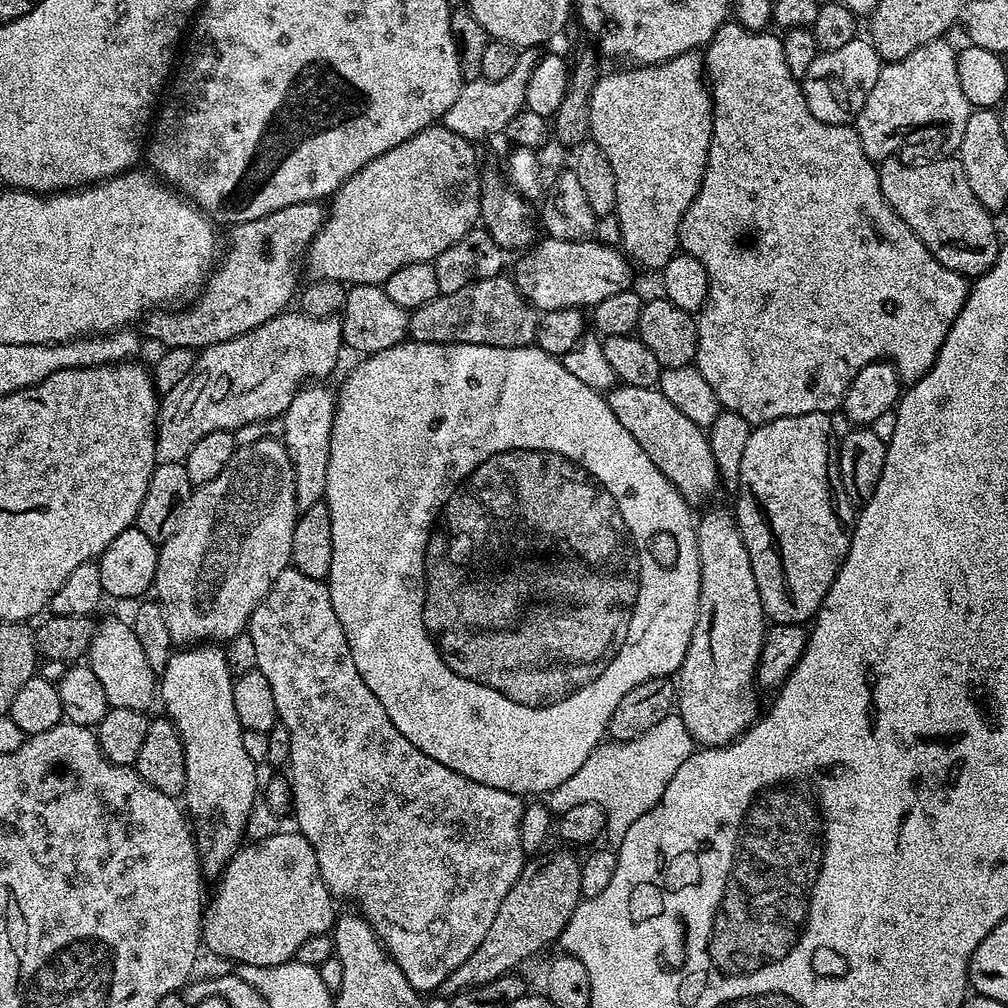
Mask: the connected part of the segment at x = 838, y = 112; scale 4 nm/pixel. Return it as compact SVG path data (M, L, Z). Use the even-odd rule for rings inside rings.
M857 38L838 46L821 51L810 62L810 70L802 78L804 97L810 106L810 114L827 124L852 124L862 110L874 82L882 67L880 55L867 39Z

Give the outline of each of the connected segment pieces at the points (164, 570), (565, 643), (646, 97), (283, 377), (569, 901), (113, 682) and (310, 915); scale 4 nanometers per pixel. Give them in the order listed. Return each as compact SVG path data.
M279 439L276 440L252 440L249 444L241 443L237 447L234 458L230 458L230 466L214 478L214 482L206 482L199 485L193 491L190 498L190 506L186 506L186 514L182 518L182 526L170 537L165 544L159 545L156 558L156 583L154 585L155 599L160 609L166 614L166 627L170 630L170 638L176 646L200 646L205 642L227 642L234 638L239 632L245 631L248 619L254 614L254 610L260 604L261 593L256 592L259 584L271 586L276 581L276 576L282 574L292 563L292 543L294 542L294 526L298 509L296 506L296 475L290 462L288 449L284 447Z
M409 338L398 346L390 346L388 350L365 355L361 360L364 361L345 378L344 385L338 388L323 499L323 503L327 504L330 510L331 537L334 538L334 554L326 583L330 602L334 602L334 614L338 614L338 622L342 622L346 642L354 654L354 666L358 666L362 682L366 682L366 686L374 690L374 698L378 698L386 714L390 714L390 722L394 722L400 733L410 742L414 742L414 746L418 746L422 754L434 758L434 762L442 762L442 766L450 766L450 770L474 782L514 792L521 798L532 798L528 796L534 795L535 792L553 792L555 788L562 786L562 782L566 782L566 778L570 778L570 774L578 770L578 766L582 766L582 762L586 762L588 755L605 739L608 723L618 702L622 702L622 698L626 698L626 694L630 694L634 686L642 686L642 682L659 676L668 678L679 673L680 663L686 658L686 650L694 634L700 597L700 555L694 516L692 520L693 509L683 494L664 477L662 470L658 470L658 466L650 462L646 450L642 450L642 446L634 442L626 426L622 426L622 422L614 418L614 410L610 410L607 399L590 386L586 386L586 382L578 382L578 378L574 378L574 374L570 374L570 370L566 370L566 366L557 357L546 354L541 348L431 344Z
M699 51L678 54L674 58L665 60L663 64L646 64L643 66L625 67L625 72L612 72L609 76L601 75L589 98L589 133L590 139L598 146L602 146L602 154L610 161L614 170L614 183L618 185L618 202L615 215L618 222L622 222L621 247L626 256L633 263L646 268L663 269L669 258L677 253L680 240L680 223L698 190L702 186L704 171L708 165L708 151L710 150L710 138L712 137L712 93L706 79L704 57Z
M285 310L238 338L203 349L190 374L159 401L157 461L181 463L194 450L194 442L206 434L232 432L259 420L283 417L302 386L323 381L323 376L335 370L344 347L337 317L314 318L299 310Z
M556 852L553 856L543 856L536 858L541 858L541 860L536 860L533 864L532 861L525 863L523 870L520 871L520 877L516 879L514 886L510 886L510 894L502 898L502 906L498 906L498 914L494 914L494 923L490 926L490 930L486 930L486 938L482 938L474 954L470 954L470 958L466 958L466 962L462 962L458 970L451 972L440 983L438 992L441 997L451 998L460 992L465 992L468 988L477 988L486 982L494 982L494 978L507 976L513 970L519 969L516 967L523 960L530 959L535 952L542 951L547 944L555 945L559 941L566 922L570 922L574 910L580 905L582 899L580 895L582 890L581 857L575 856L572 852Z
M100 620L96 633L88 647L86 663L94 670L98 682L102 682L102 690L106 690L106 698L113 708L129 708L147 713L152 700L158 696L158 676L150 670L146 662L146 653L138 642L138 634L134 634L131 623L124 620Z
M298 830L281 832L253 839L237 851L236 855L224 865L219 877L220 885L216 893L211 893L202 925L202 944L216 956L229 956L237 965L249 964L265 968L278 966L293 959L302 942L315 936L323 936L333 931L338 919L338 911L332 903L334 897L329 892L320 873L314 846Z

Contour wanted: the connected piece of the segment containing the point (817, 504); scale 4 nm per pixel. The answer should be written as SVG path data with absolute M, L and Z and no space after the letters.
M811 412L810 414L798 414L797 416L783 416L777 420L771 420L765 424L753 427L750 438L746 438L746 450L742 453L742 470L740 476L746 476L752 484L752 488L756 490L756 494L760 496L760 500L764 504L762 506L762 514L768 514L768 530L770 530L770 546L772 552L778 554L778 564L782 565L782 574L786 574L786 588L784 594L788 598L788 602L774 602L778 608L770 608L770 596L766 596L766 606L764 608L765 615L771 620L772 624L803 624L807 625L809 621L819 612L822 602L826 598L826 594L830 590L830 586L836 581L838 570L844 561L844 555L848 553L848 547L852 541L851 531L854 527L854 504L849 500L846 490L842 486L842 478L840 477L840 454L838 451L838 432L832 429L833 417L827 412Z

